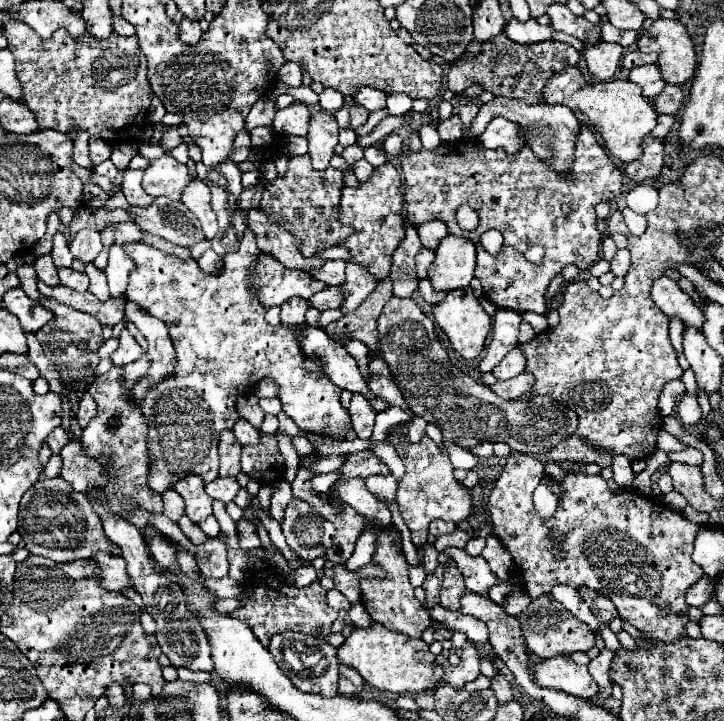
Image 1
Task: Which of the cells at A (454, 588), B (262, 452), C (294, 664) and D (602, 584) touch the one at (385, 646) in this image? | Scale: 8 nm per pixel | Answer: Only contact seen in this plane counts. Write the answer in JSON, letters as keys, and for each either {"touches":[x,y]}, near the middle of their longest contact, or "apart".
{"A":"apart","B":"apart","C":{"touches":[336,656]},"D":"apart"}

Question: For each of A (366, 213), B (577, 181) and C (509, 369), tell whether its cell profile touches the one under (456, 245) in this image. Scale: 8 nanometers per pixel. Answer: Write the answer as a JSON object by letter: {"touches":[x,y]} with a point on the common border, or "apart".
{"A":"apart","B":{"touches":[474,245]},"C":"apart"}

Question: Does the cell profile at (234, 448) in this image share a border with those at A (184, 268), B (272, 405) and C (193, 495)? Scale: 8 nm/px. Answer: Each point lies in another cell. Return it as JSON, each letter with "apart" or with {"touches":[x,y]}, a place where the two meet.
{"A":{"touches":[217,449]},"B":"apart","C":"apart"}

